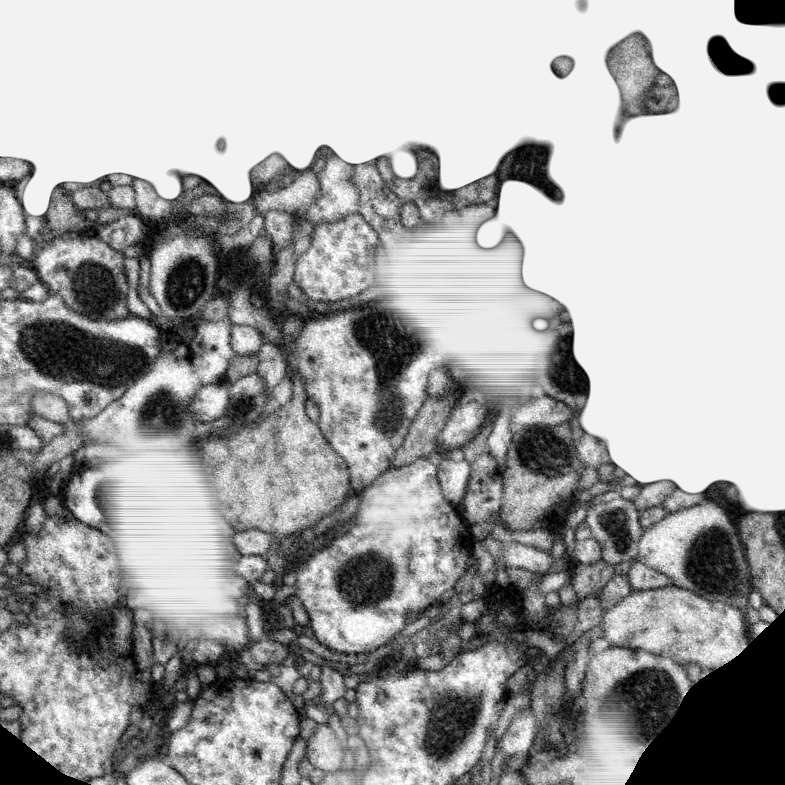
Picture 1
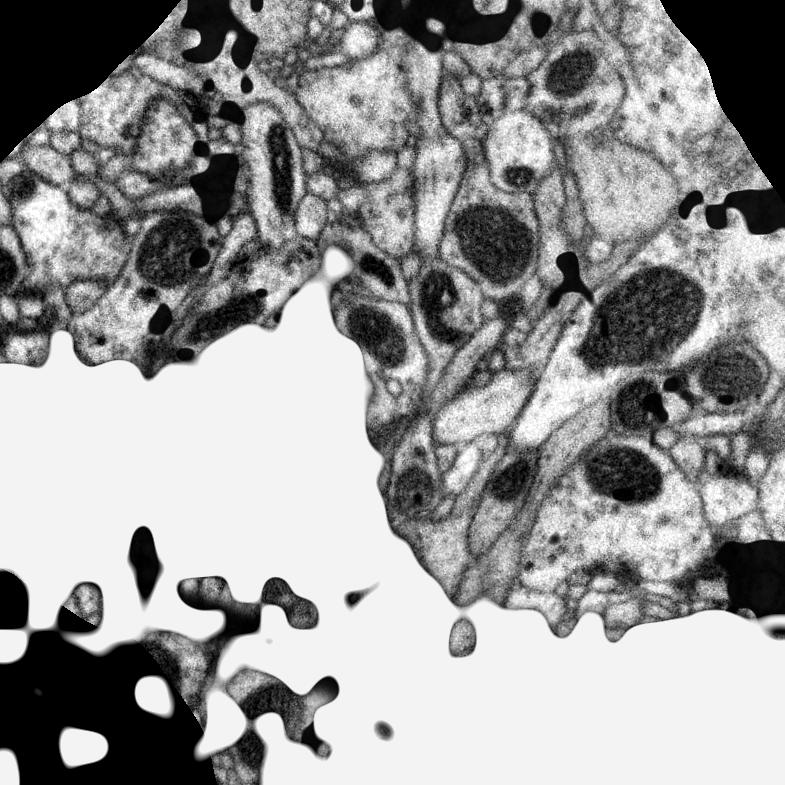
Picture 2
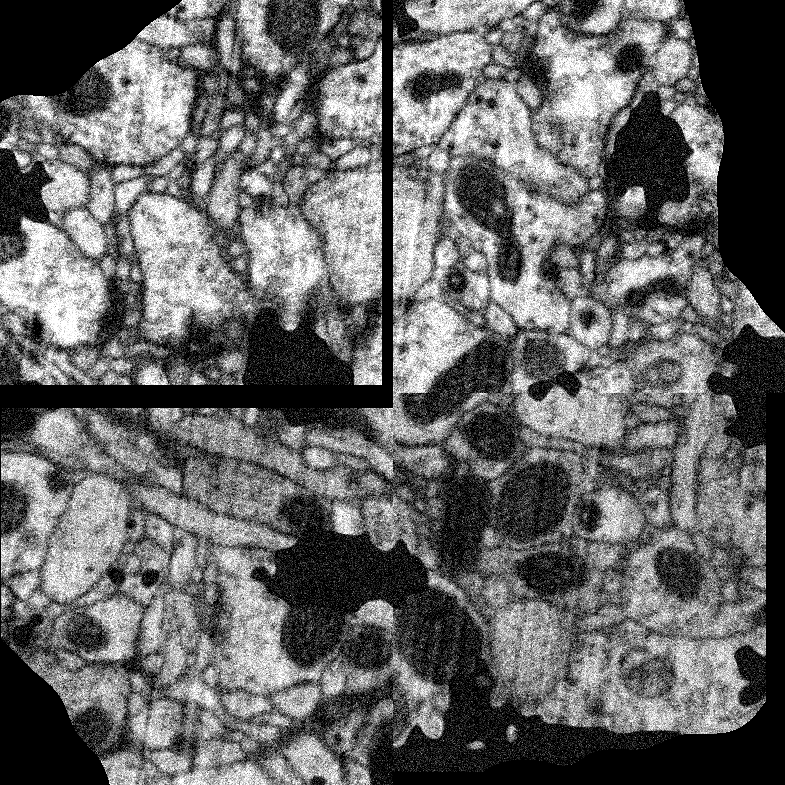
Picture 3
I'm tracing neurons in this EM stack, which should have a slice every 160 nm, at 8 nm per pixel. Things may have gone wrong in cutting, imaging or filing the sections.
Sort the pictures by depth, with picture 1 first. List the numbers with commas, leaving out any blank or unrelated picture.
1, 3, 2

